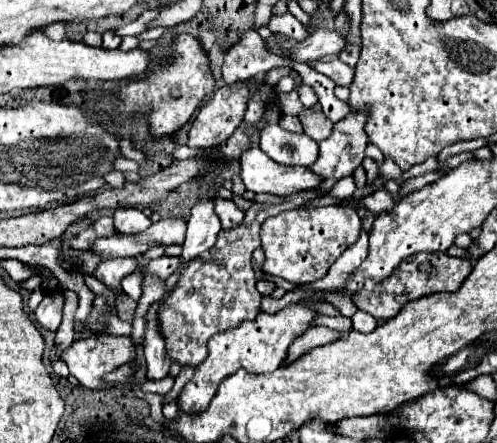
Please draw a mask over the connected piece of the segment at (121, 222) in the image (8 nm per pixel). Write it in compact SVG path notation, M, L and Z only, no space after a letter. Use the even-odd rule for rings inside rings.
M124 207L116 209L116 213L114 213L112 219L114 219L114 229L118 233L126 233L126 235L140 233L146 227L152 225L150 219L140 209L132 209L132 207L130 209L124 209Z

